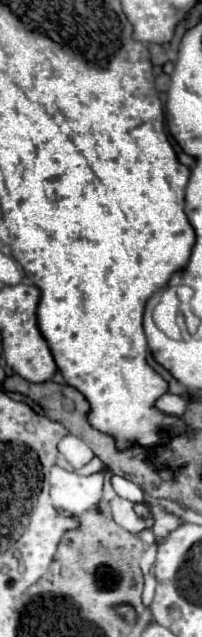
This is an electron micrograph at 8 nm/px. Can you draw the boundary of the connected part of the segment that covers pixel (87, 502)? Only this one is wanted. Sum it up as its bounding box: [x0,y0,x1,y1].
[51,467,107,517]

